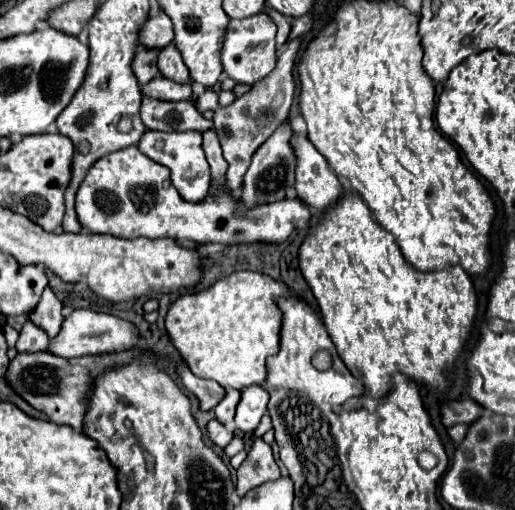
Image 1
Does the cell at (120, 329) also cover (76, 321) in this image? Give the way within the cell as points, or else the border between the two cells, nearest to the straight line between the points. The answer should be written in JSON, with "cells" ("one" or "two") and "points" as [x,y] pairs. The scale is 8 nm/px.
{"cells":"one","points":[[98,327]]}

